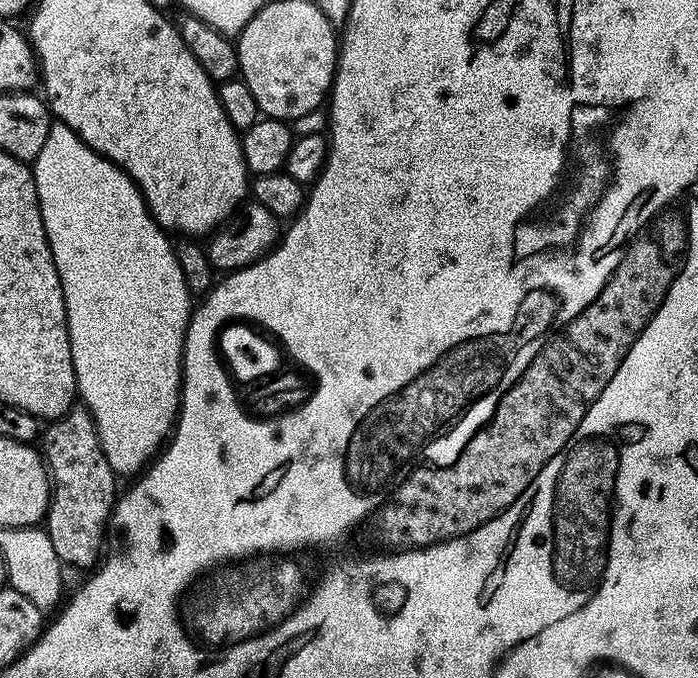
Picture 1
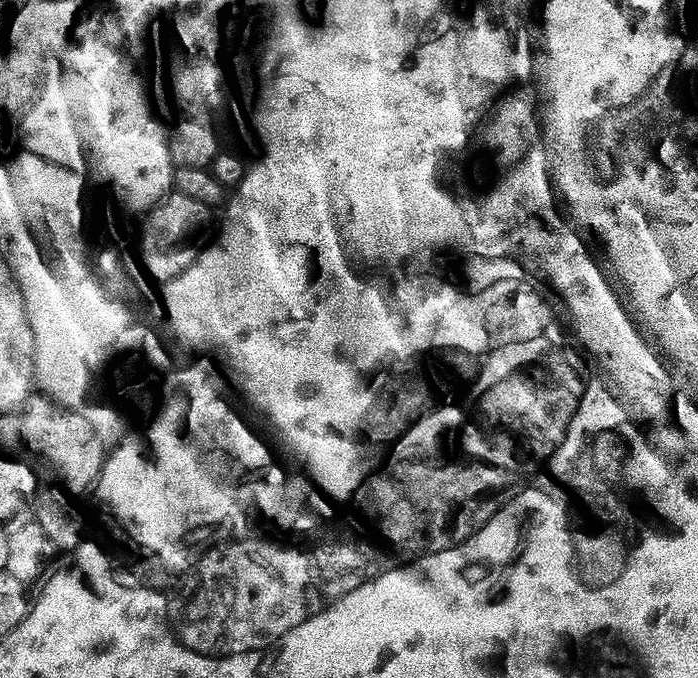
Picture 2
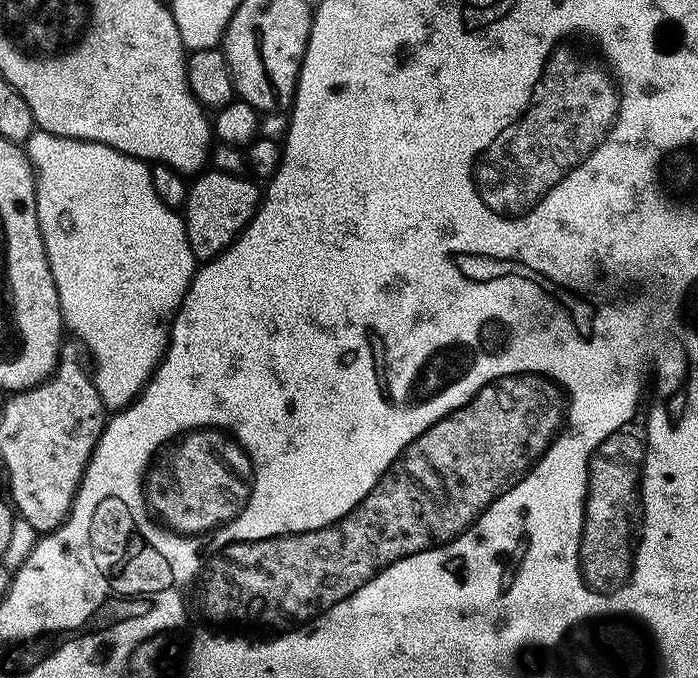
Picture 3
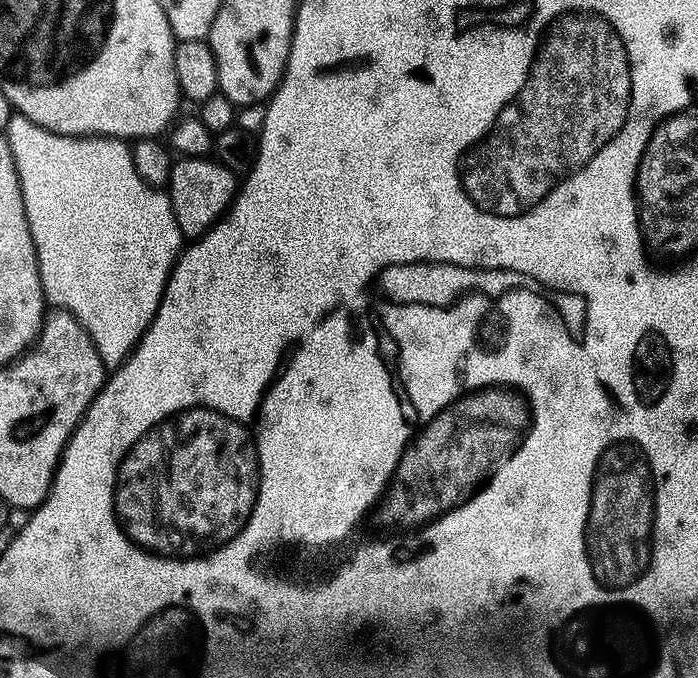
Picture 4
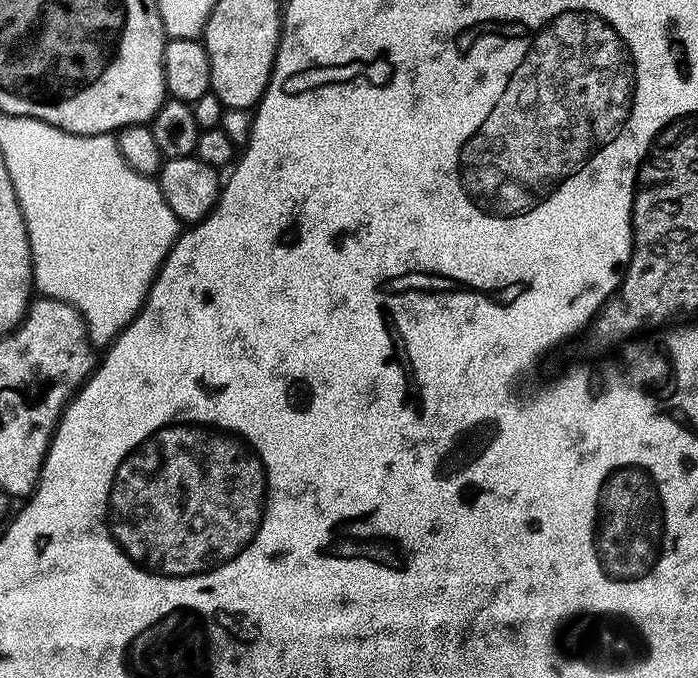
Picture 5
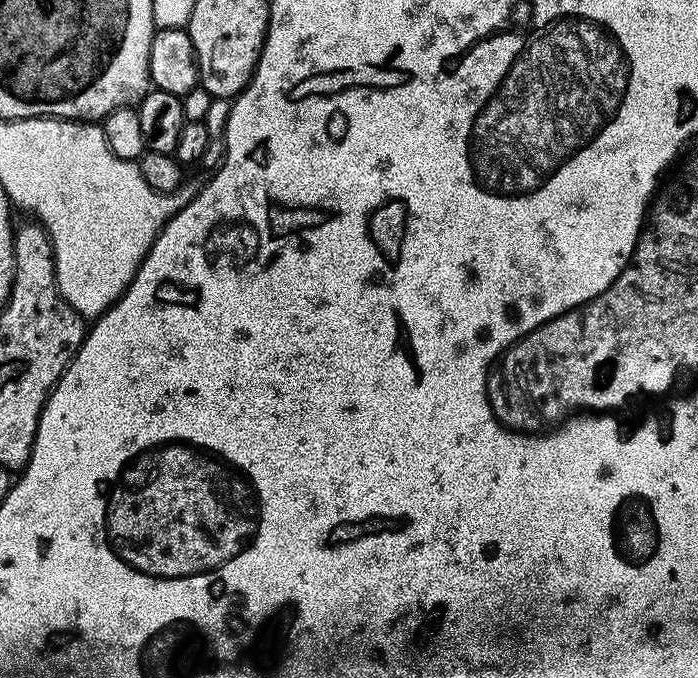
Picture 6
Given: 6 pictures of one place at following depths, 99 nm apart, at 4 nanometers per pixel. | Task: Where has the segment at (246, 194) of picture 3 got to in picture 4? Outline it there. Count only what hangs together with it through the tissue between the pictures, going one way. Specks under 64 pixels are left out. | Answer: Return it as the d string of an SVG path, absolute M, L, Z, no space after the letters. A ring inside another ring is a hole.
M184 158L173 163L166 185L166 195L172 204L174 218L180 232L189 241L199 240L219 222L220 217L232 207L237 191L237 173L231 172L215 158Z

